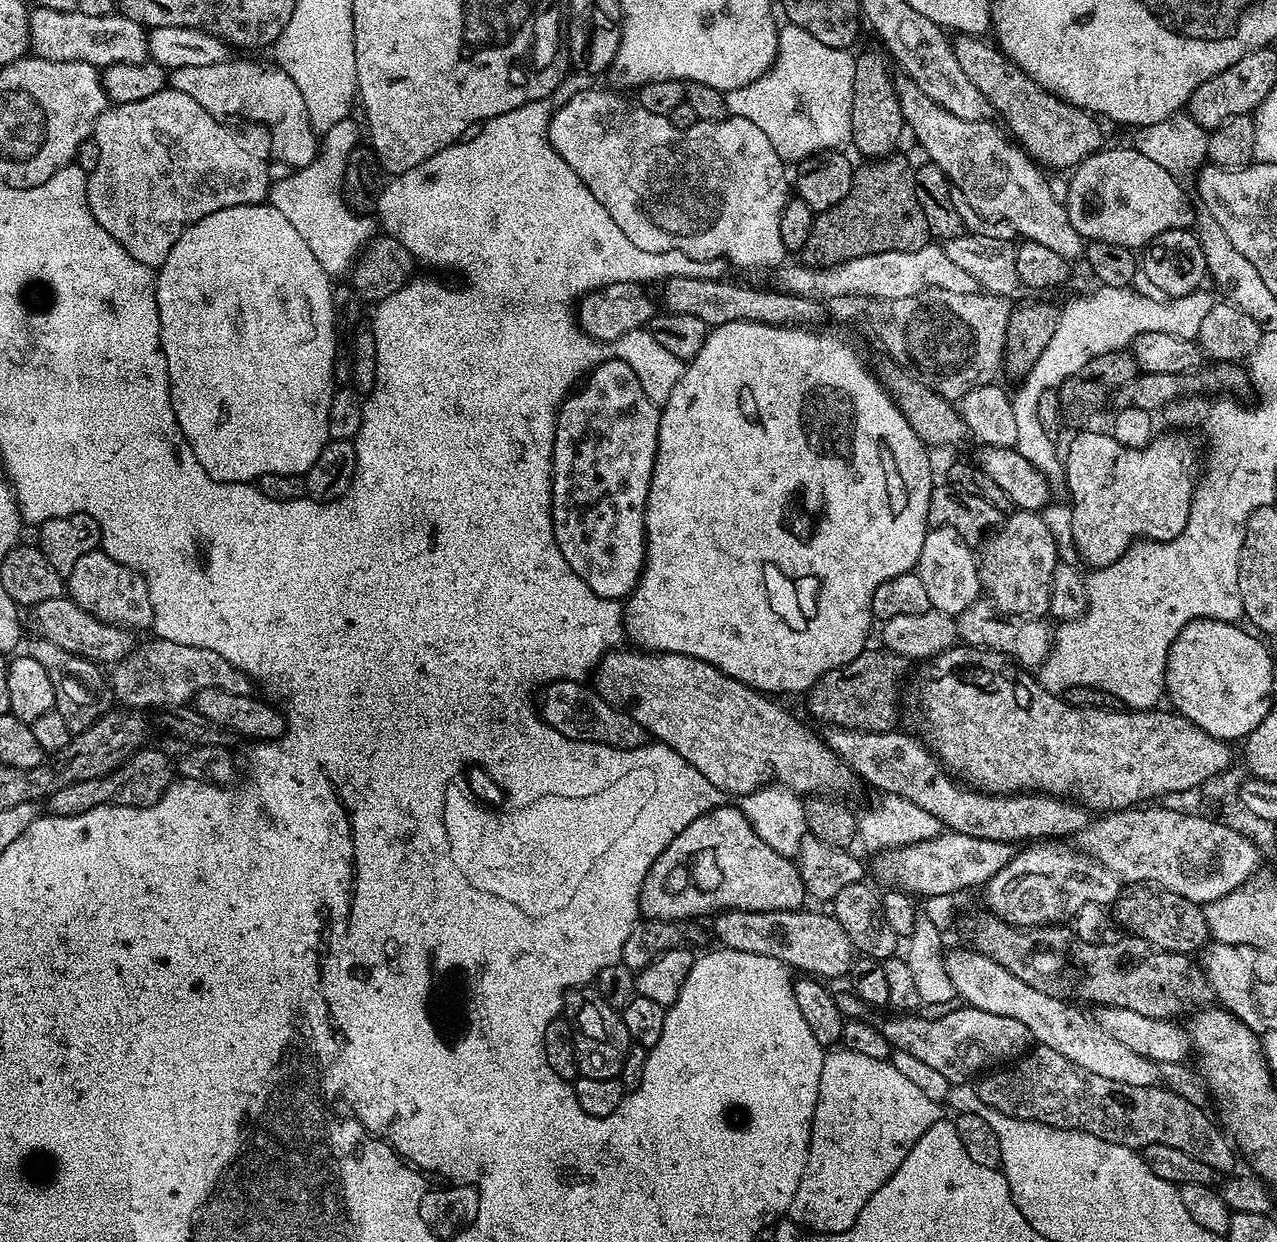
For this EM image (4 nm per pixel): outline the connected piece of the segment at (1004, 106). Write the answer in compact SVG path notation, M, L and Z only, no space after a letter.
M957 35L952 40L954 58L958 58L958 66L966 70L966 78L982 90L986 102L992 105L993 113L1008 123L1007 131L1031 159L1045 169L1072 170L1105 147L1104 132L1097 117L1066 103L1056 93L1047 92L1041 84L1035 84L995 43L987 44L986 41L978 36Z

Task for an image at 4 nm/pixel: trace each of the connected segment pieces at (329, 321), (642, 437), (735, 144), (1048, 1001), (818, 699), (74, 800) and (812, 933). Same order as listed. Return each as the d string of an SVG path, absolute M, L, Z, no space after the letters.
M267 202L263 204L247 204L246 206L230 206L226 210L214 210L214 214L206 214L206 218L191 224L176 239L170 254L166 254L166 262L156 272L156 301L158 302L158 318L160 319L160 345L166 354L166 362L168 363L172 409L178 418L178 426L182 430L182 434L194 450L202 470L206 470L206 474L210 474L210 478L214 478L218 482L226 482L227 484L247 484L259 481L260 477L266 474L303 476L305 472L310 470L310 466L314 466L314 462L318 462L318 454L322 454L322 450L328 445L330 402L332 401L333 392L338 387L338 381L336 381L336 332L338 333L338 321L336 319L336 311L334 310L334 302L332 301L333 287L333 281L326 274L326 270L322 270L322 266L318 266L318 258L314 258L314 254L307 248L306 242L302 242L302 238L298 235L298 230L294 230L294 226L290 226L289 220L274 205Z
M605 358L592 369L587 380L588 385L580 393L577 391L569 395L560 405L560 415L556 418L556 437L552 451L552 529L566 562L576 572L577 580L582 581L586 588L594 590L595 596L620 602L632 595L633 588L640 580L640 572L644 569L644 507L648 504L648 491L658 450L660 408L650 402L650 398L646 398L646 390L642 390L638 374L622 358Z
M588 86L574 98L567 100L565 104L559 105L553 112L552 121L548 124L548 140L552 144L553 153L561 156L566 162L566 166L570 166L570 170L574 170L574 174L578 174L578 178L582 178L582 182L588 187L590 194L594 194L594 198L598 198L598 202L602 206L606 206L610 218L614 218L614 222L618 222L622 234L626 234L626 238L630 238L630 242L634 242L634 246L638 246L638 250L647 252L678 250L694 260L722 260L729 265L737 264L740 268L775 270L785 263L782 212L786 202L790 199L790 176L788 180L788 172L784 169L787 168L785 160L780 157L778 150L774 150L770 138L766 138L766 134L762 134L762 130L758 130L758 126L754 126L754 122L746 122L746 118L729 114L722 120L702 120L686 130L678 130L678 126L671 124L667 116L651 113L638 102L632 101L631 104L626 97L615 96L614 93L607 92L604 88Z
M971 947L956 948L951 952L952 949L944 956L946 974L950 974L957 997L967 1007L986 1010L986 1014L1002 1014L1002 1018L1022 1022L1029 1037L1039 1047L1058 1050L1062 1058L1070 1058L1074 1066L1082 1066L1082 1070L1090 1070L1090 1074L1110 1078L1110 1082L1126 1082L1126 1086L1153 1086L1157 1083L1157 1065L1142 1058L1142 1054L1134 1054L1134 1050L1129 1050L1124 1043L1106 1034L1106 1030L1102 1030L1089 1013L1087 1016L1083 1012L1083 1007L1042 994L1042 990L1034 990L1034 986L1026 986L1026 982L1022 982L1022 978L1014 978L1006 966L998 966L994 958L986 958L986 954Z
M883 646L869 647L862 654L858 654L858 658L854 658L850 662L846 662L846 666L838 666L838 670L830 670L830 674L822 674L822 678L818 678L818 682L814 682L814 686L809 688L806 693L808 699L808 708L812 711L812 716L816 720L821 720L824 726L831 726L833 728L845 728L846 730L862 730L863 732L890 732L897 727L896 719L900 716L900 679L904 676L905 661L894 653L889 652Z
M145 746L139 752L135 752L121 768L114 770L108 776L102 778L90 778L90 782L74 782L74 786L66 786L66 790L58 790L58 794L49 796L46 801L47 810L54 816L73 816L74 814L86 814L86 810L94 810L103 804L117 804L123 808L149 808L166 789L173 787L172 772L174 776L174 764L168 761L168 756L164 752L159 752L153 746Z
M730 908L719 913L711 923L717 938L721 940L719 943L725 948L733 948L738 954L766 954L766 958L778 958L778 962L787 964L789 969L797 973L800 971L800 974L823 978L825 981L835 976L847 977L852 970L854 949L850 938L846 936L846 930L842 930L836 917L827 911L808 911L791 912L784 909L755 912Z

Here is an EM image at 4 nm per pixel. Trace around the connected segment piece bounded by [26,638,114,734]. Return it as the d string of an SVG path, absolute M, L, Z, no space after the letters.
M32 638L26 648L26 654L34 658L34 662L40 663L46 674L50 674L56 695L54 710L62 714L66 726L70 726L73 734L86 730L113 707L114 697L106 679L105 669L93 660L87 660L78 654L70 654L70 650L62 650L62 646L54 646L54 642L39 638Z

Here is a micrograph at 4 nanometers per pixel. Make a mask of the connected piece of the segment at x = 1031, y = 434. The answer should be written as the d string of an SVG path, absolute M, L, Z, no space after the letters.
M1129 286L1127 288L1097 287L1097 292L1080 296L1068 305L1063 305L1058 318L1058 330L1050 337L1042 358L1032 364L1028 375L1019 381L1020 389L1011 393L1014 406L1014 422L1018 422L1016 449L1022 458L1030 461L1030 466L1042 470L1049 481L1059 481L1062 476L1062 456L1056 453L1056 444L1050 432L1038 422L1038 398L1049 388L1048 363L1050 360L1093 360L1102 354L1123 352L1142 334L1172 334L1172 316L1180 316L1180 308L1188 308L1188 300L1181 296L1155 301L1143 297Z

